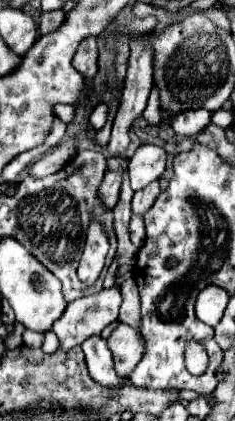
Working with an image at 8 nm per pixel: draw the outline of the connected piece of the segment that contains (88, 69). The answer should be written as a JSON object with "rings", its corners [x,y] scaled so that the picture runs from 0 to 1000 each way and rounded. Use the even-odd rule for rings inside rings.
{"rings":[[[379,88],[370,97],[353,97],[353,107],[336,107],[319,135],[311,135],[311,159],[362,183],[362,188],[396,188],[413,173],[413,97],[404,88]]]}

